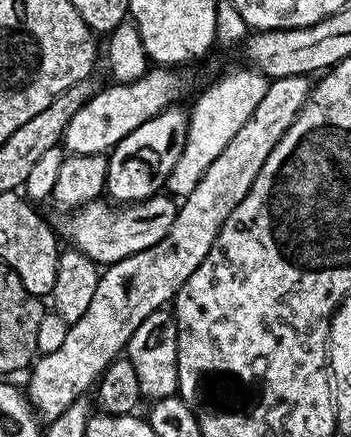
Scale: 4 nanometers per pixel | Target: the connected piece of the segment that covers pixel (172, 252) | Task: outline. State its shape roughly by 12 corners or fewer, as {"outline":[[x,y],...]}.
{"outline":[[271,80],[158,245],[103,268],[31,364],[41,420],[85,398],[167,308],[308,100]]}

